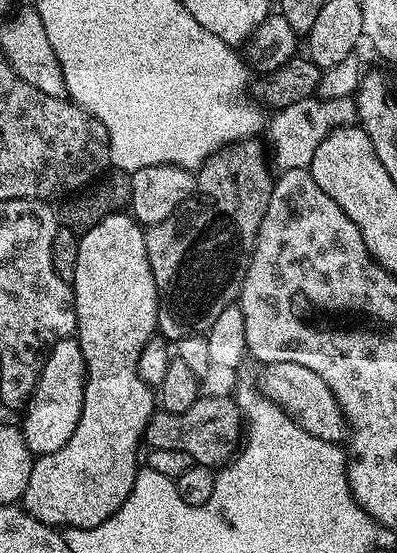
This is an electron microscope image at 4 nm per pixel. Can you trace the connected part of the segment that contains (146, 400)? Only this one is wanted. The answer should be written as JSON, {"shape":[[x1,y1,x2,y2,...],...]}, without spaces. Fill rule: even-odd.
{"shape":[[128,211,113,212,80,233,71,287,77,315,75,339,85,363,83,410,75,434,55,454,34,459,23,497,25,511,58,530,99,526,127,502,139,471,137,451,143,448,143,433,155,411,154,389,139,378,137,363,143,346,157,332,157,291,147,258,145,228]]}

